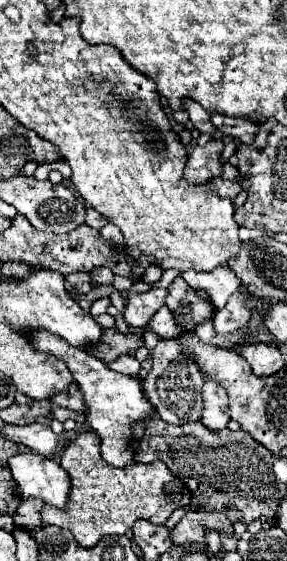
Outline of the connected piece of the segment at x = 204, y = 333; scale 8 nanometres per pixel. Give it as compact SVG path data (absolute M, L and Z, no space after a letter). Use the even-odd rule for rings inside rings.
M205 320L203 324L199 324L199 328L195 328L195 334L201 342L211 342L211 338L215 336L213 332L213 326L211 326L211 320Z

